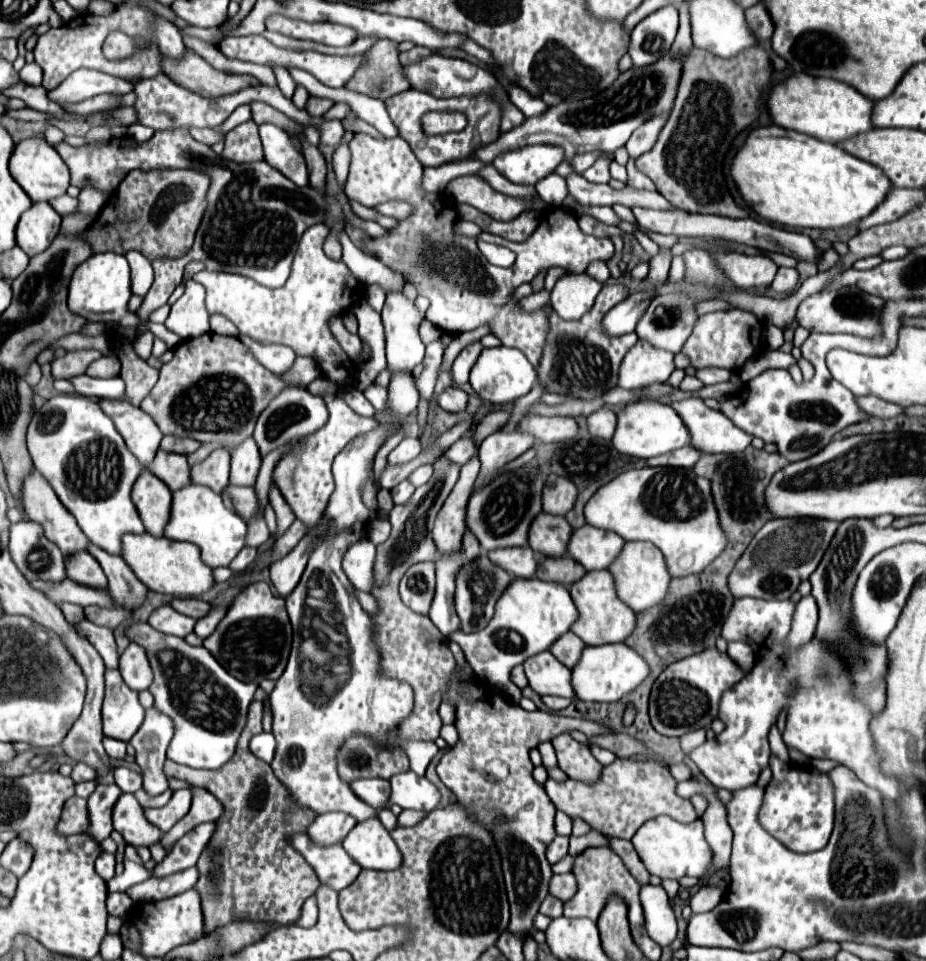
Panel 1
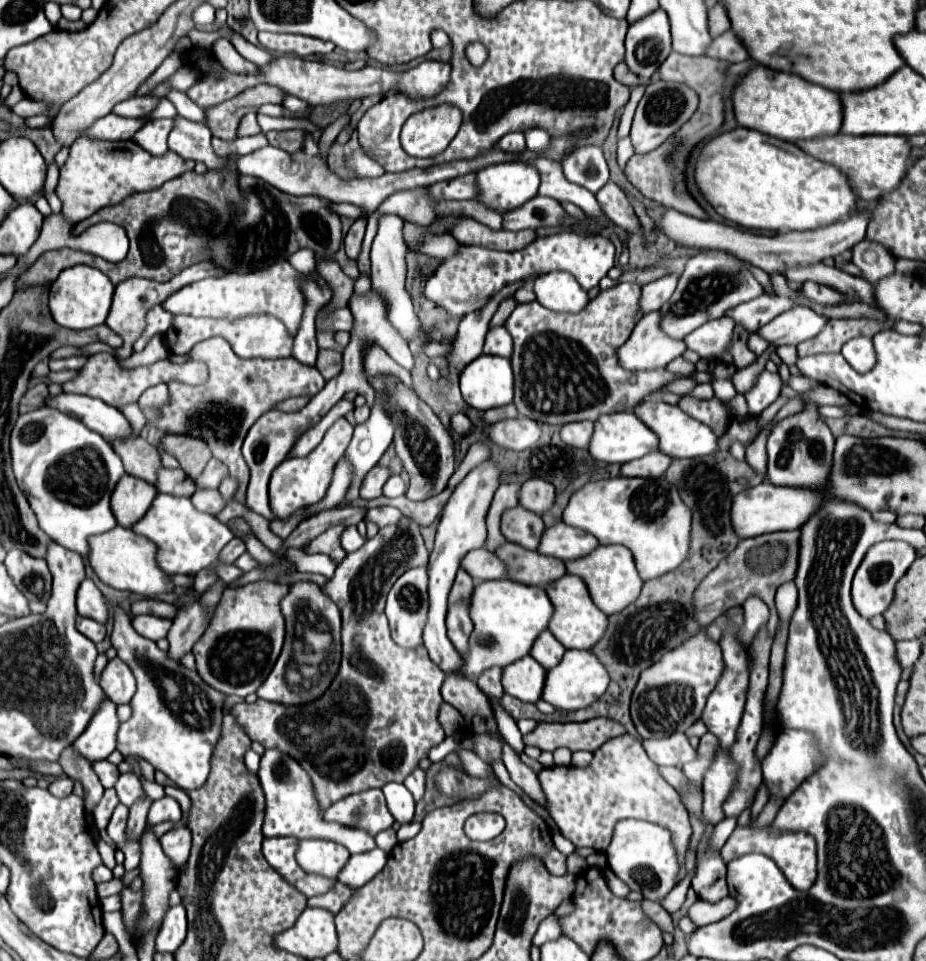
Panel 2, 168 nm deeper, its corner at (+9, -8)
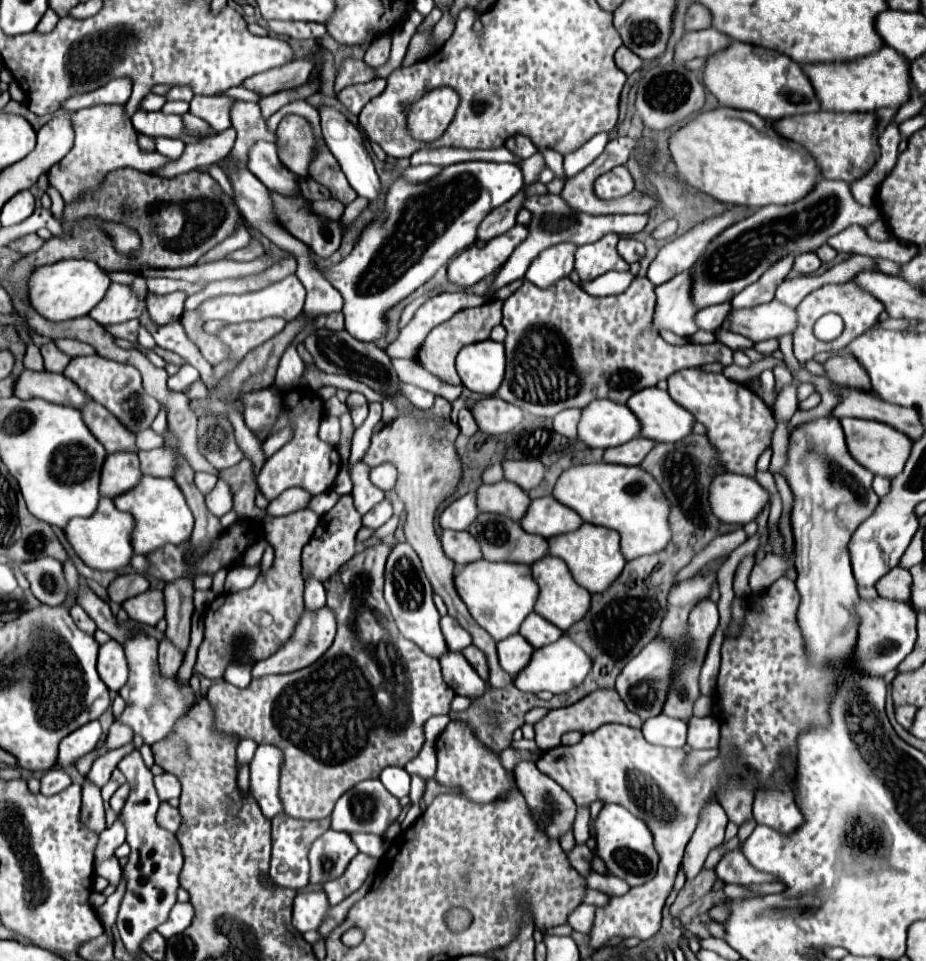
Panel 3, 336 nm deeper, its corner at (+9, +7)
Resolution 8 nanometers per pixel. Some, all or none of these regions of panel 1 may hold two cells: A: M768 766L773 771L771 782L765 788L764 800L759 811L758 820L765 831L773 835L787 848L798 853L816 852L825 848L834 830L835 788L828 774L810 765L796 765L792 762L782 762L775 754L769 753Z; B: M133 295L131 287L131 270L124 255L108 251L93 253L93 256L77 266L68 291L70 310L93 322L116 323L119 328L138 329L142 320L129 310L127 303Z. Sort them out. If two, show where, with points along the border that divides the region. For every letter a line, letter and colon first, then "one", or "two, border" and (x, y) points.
A: one
B: one

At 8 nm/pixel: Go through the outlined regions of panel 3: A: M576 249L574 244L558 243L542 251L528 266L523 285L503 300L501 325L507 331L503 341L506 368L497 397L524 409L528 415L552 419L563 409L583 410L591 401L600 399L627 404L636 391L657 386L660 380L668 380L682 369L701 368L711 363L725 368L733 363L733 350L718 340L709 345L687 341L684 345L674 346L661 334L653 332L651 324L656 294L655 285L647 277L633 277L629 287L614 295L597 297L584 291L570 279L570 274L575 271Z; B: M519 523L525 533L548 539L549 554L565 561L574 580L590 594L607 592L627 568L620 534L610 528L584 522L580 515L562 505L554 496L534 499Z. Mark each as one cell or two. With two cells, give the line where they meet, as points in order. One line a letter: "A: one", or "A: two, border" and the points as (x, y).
A: two, border (569, 278), (561, 279), (547, 288), (542, 288), (529, 280), (525, 280)
B: two, border (585, 522), (574, 531), (564, 532), (561, 535), (552, 536), (548, 539)

